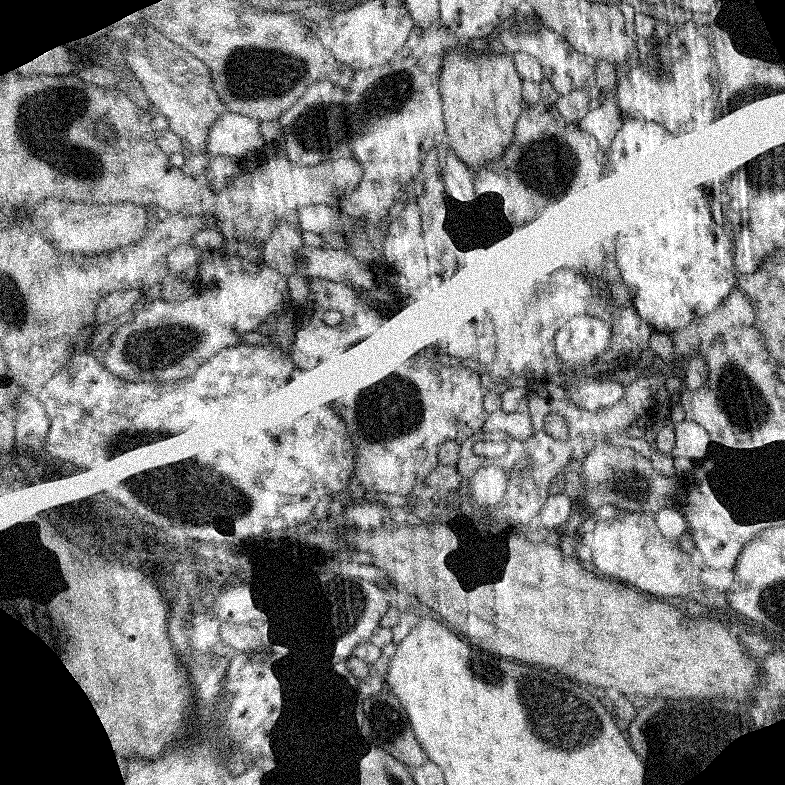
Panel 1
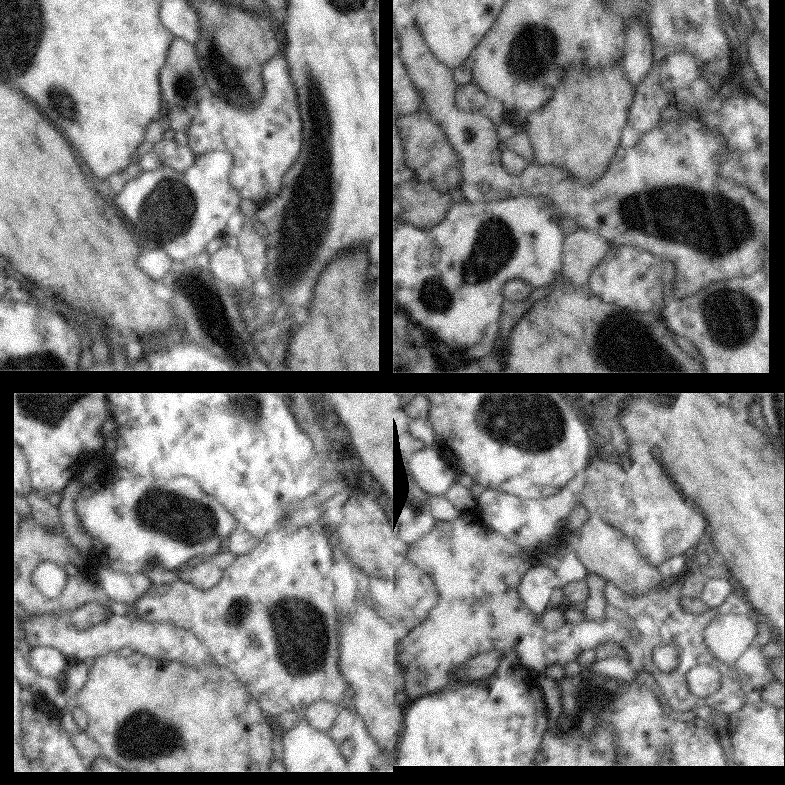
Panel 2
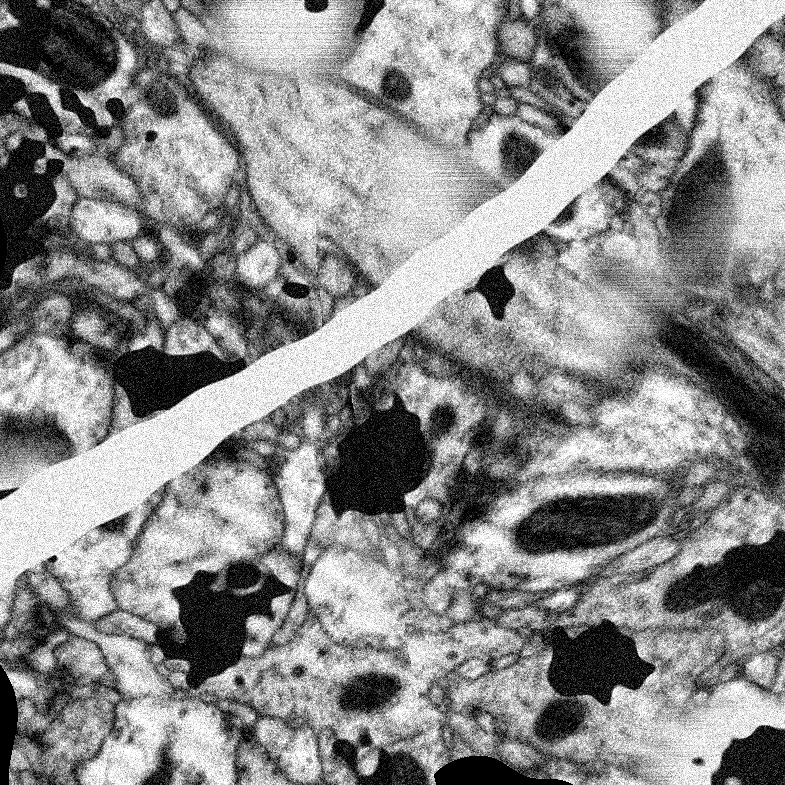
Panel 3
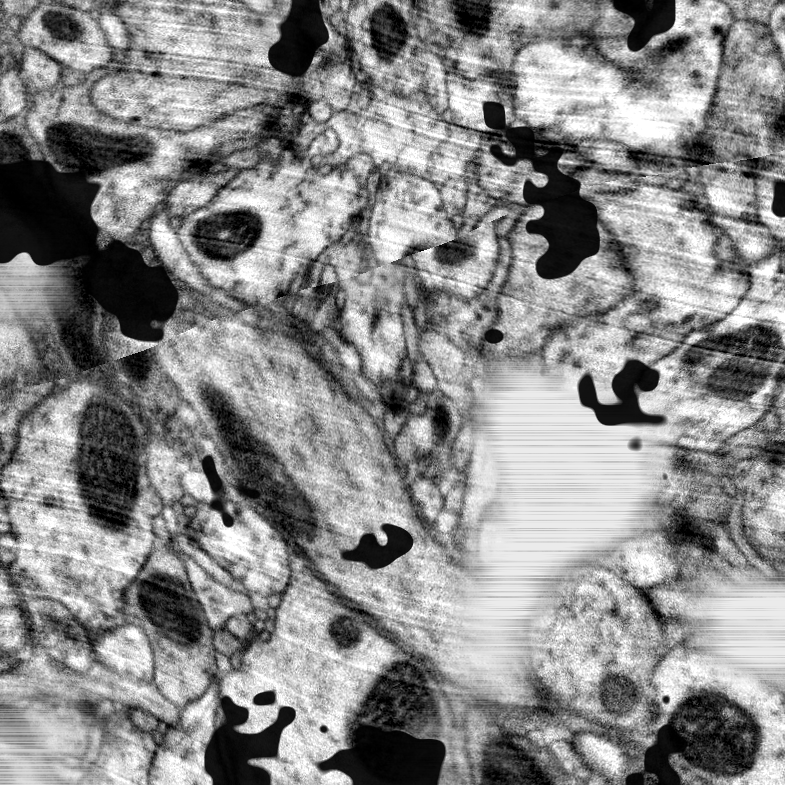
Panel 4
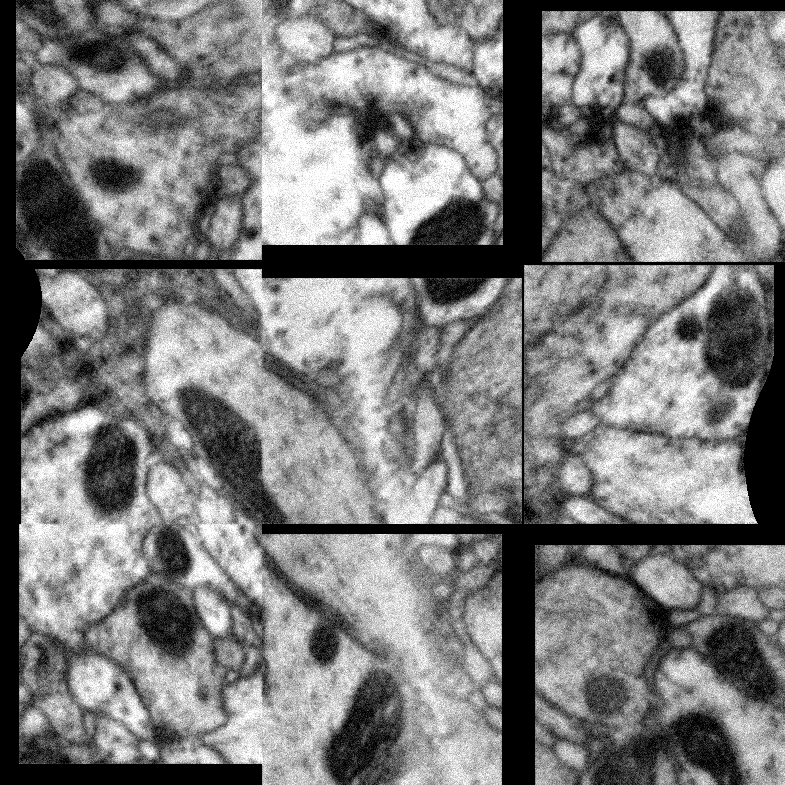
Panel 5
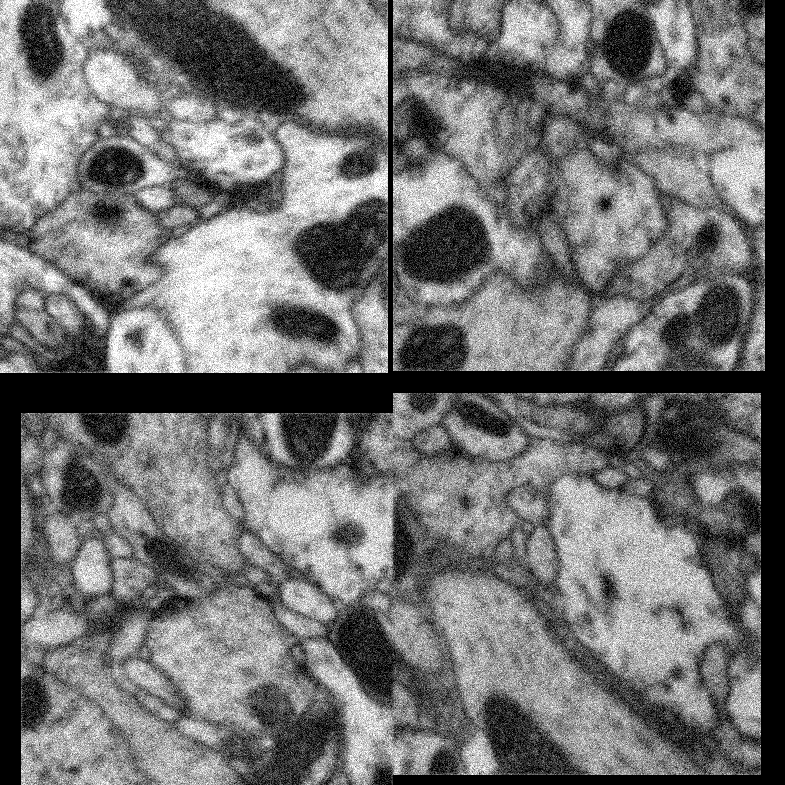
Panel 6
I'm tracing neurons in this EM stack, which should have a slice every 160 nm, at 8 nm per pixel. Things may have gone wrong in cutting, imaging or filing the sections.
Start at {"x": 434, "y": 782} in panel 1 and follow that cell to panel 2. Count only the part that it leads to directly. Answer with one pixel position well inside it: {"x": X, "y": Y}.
{"x": 177, "y": 17}

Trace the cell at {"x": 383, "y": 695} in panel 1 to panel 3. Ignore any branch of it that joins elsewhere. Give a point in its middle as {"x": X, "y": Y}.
{"x": 514, "y": 38}

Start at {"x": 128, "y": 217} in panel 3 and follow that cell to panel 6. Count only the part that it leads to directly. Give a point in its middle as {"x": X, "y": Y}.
{"x": 308, "y": 601}

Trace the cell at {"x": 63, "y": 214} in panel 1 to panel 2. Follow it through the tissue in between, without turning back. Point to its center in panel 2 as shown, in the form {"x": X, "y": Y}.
{"x": 662, "y": 194}

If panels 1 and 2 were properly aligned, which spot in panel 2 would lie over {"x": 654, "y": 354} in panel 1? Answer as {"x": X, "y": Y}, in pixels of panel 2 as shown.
{"x": 540, "y": 663}

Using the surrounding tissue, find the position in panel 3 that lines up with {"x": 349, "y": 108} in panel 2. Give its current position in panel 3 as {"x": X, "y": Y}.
{"x": 740, "y": 103}

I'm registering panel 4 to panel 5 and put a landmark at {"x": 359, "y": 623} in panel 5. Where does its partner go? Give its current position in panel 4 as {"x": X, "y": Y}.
{"x": 394, "y": 608}

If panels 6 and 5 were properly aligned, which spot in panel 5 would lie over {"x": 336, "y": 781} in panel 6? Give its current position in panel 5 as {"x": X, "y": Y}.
{"x": 684, "y": 783}

